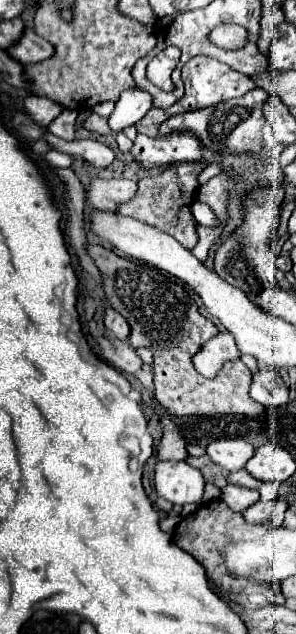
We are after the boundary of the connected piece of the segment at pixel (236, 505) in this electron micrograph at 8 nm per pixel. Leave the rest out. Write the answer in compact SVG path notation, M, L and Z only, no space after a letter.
M227 484L221 490L221 500L235 512L243 512L247 510L251 504L255 504L259 500L259 492L257 490L249 490L237 484Z

